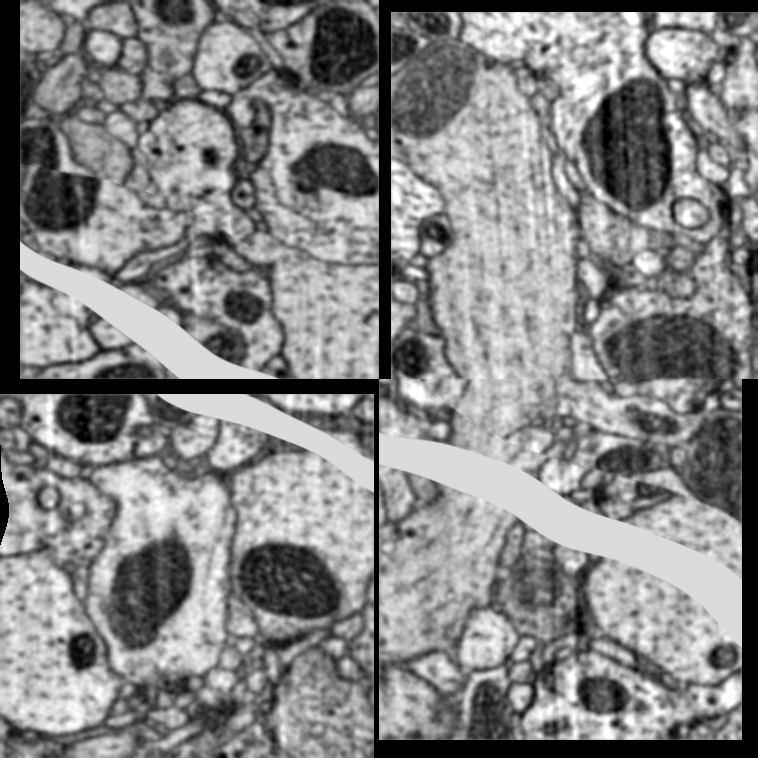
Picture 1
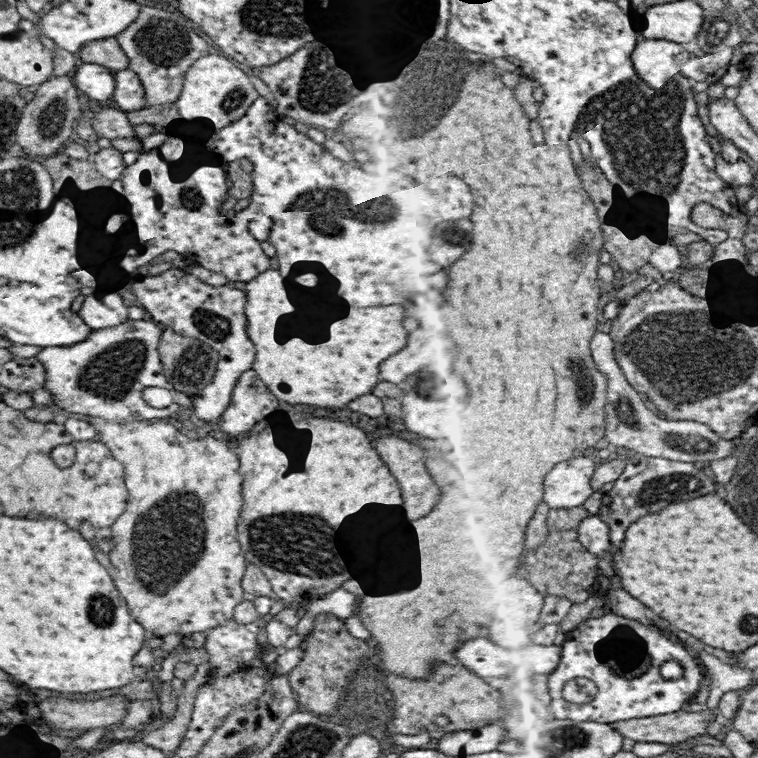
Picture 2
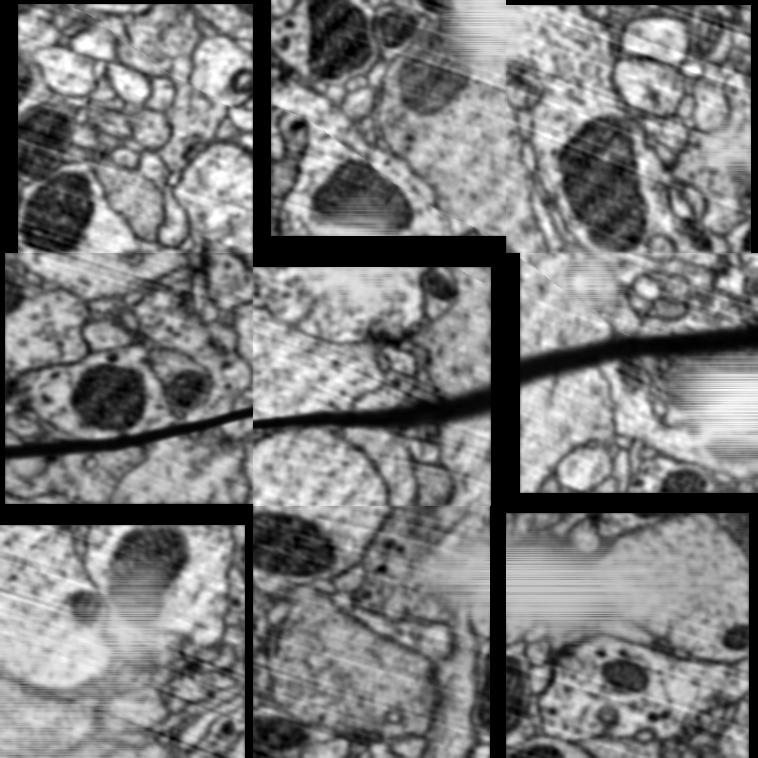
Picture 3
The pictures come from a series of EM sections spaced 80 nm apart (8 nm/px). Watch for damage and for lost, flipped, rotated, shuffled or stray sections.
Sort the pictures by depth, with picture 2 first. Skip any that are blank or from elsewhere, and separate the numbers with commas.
2, 1, 3

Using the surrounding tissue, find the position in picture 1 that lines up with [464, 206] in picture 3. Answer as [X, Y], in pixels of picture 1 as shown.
[460, 208]

